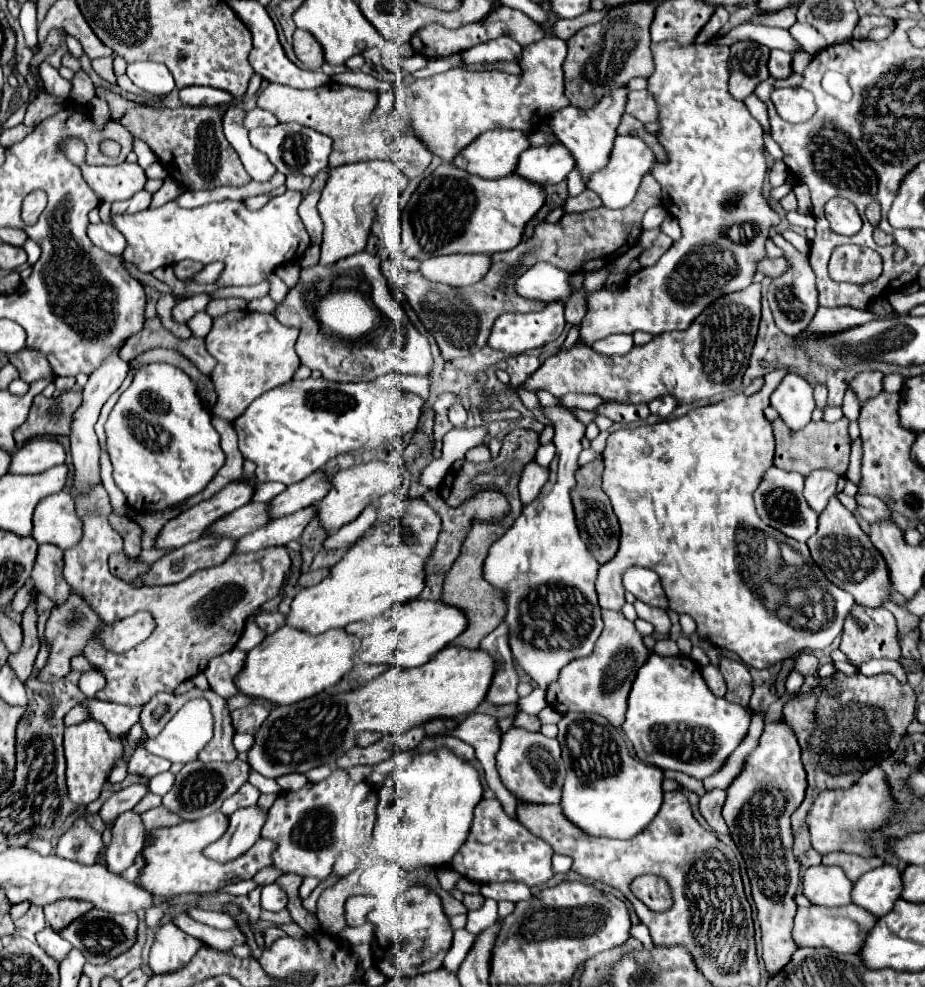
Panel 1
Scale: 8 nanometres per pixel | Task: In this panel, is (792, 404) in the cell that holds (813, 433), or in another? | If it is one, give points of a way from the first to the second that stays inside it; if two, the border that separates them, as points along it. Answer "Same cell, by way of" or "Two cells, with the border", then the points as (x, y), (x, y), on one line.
Two cells, with the border (779, 417), (786, 423), (786, 426), (788, 426), (790, 430), (795, 431), (805, 428), (812, 421)

